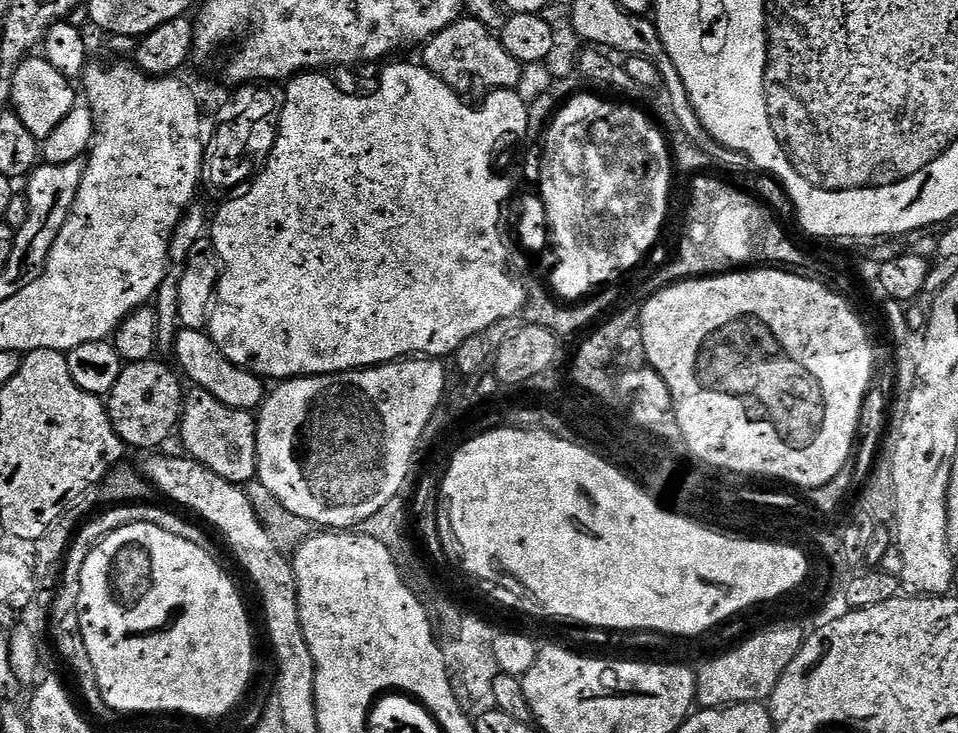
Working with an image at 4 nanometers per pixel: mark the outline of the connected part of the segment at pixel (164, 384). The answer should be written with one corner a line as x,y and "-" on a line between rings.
153,358
137,364
125,363
120,369
118,382
114,382
112,391
106,397
112,430
129,449
156,448
166,443
168,435
177,431
180,422
181,377
171,367
168,369
166,365
159,364
158,360

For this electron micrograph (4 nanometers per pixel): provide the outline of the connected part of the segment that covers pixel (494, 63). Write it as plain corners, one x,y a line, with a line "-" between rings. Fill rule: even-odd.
461,18
454,21
446,30
434,34
423,45
422,51
423,67
431,68
439,80
448,80
452,75
473,76
481,80
488,90
516,90
521,87
522,66
502,46
499,35
477,19

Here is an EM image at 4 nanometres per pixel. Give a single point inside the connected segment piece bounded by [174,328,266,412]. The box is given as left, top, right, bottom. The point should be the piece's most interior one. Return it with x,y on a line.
197,355

